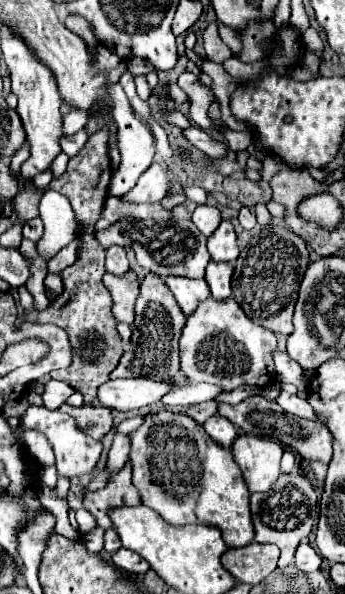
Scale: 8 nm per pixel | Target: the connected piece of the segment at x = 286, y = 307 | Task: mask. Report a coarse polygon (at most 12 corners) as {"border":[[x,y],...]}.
{"border":[[258,228],[234,264],[232,296],[288,336],[308,262],[292,230]]}

